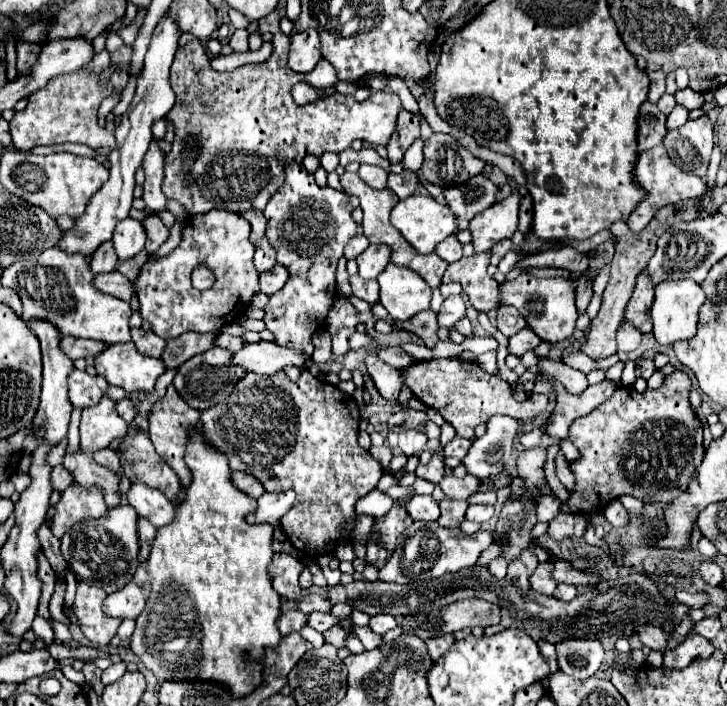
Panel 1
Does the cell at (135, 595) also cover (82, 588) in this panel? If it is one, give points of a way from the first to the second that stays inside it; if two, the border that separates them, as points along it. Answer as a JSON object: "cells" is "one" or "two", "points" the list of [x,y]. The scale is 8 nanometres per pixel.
{"cells":"two","points":[[107,595],[106,599],[103,601],[104,614],[107,614],[109,617],[116,617],[122,619]]}

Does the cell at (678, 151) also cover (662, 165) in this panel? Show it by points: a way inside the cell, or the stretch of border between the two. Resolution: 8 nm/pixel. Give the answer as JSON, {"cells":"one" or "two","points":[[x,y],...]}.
{"cells":"two","points":[[663,144],[668,156],[678,168],[703,179]]}

